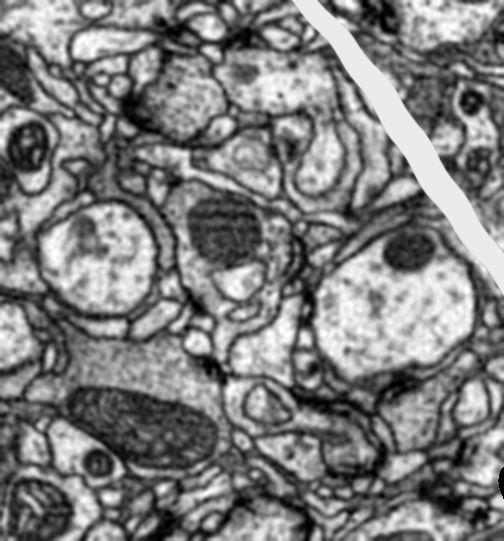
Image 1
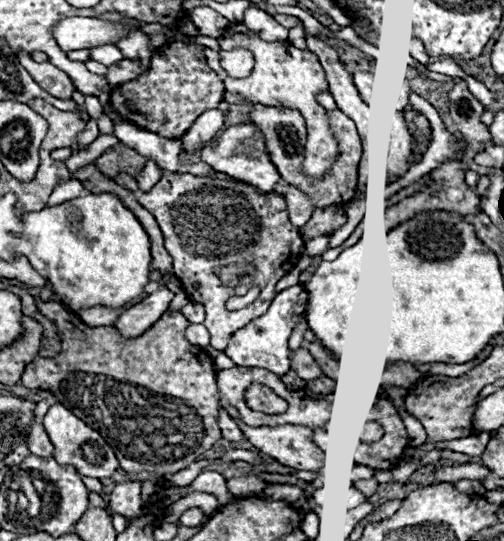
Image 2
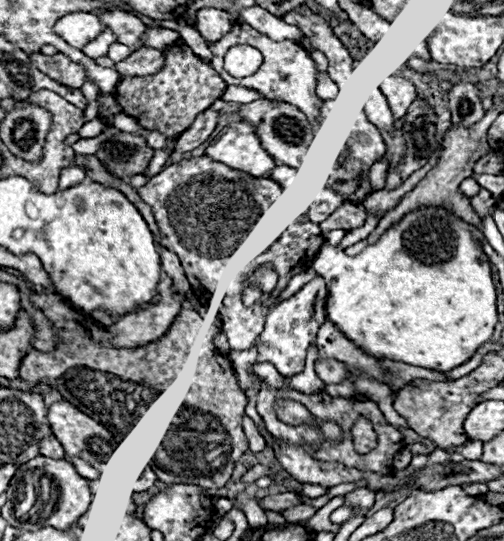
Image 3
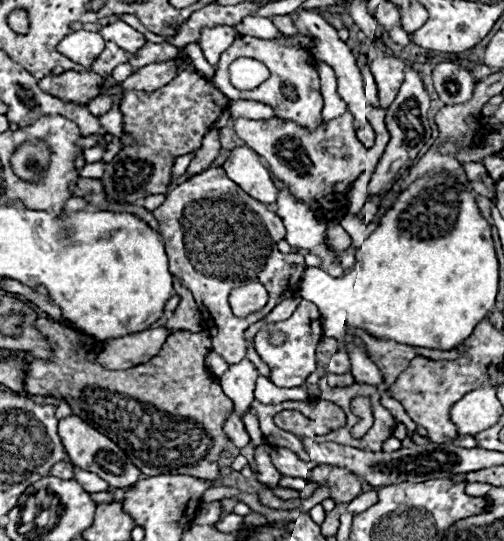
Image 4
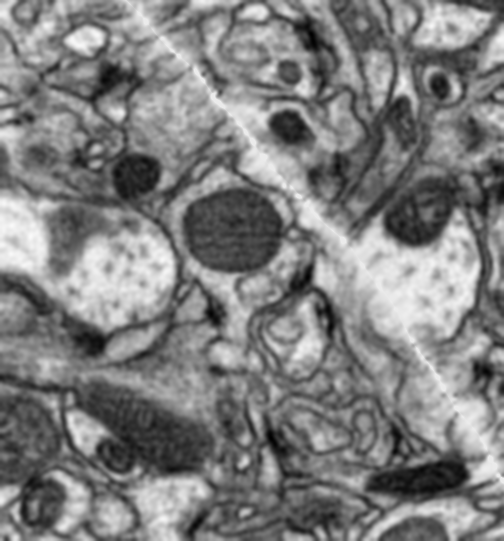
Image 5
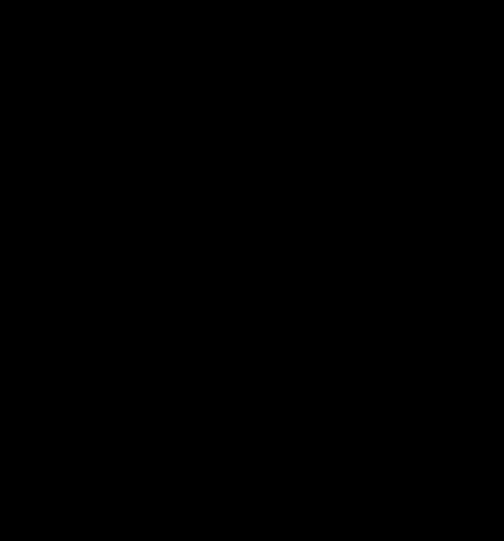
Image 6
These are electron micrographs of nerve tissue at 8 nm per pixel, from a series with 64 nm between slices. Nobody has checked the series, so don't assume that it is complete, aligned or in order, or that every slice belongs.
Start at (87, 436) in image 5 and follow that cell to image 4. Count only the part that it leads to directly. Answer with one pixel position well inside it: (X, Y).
(92, 451)

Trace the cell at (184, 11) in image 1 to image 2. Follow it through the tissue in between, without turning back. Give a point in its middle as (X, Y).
(234, 10)

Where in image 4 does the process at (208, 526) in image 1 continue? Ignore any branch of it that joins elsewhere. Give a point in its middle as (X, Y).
(209, 514)

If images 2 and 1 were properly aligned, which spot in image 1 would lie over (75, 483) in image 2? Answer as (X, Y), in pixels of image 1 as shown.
(80, 494)

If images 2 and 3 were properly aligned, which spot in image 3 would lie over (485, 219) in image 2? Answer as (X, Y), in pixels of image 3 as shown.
(477, 227)

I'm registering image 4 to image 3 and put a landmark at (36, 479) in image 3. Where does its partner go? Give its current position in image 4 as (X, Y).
(43, 498)

